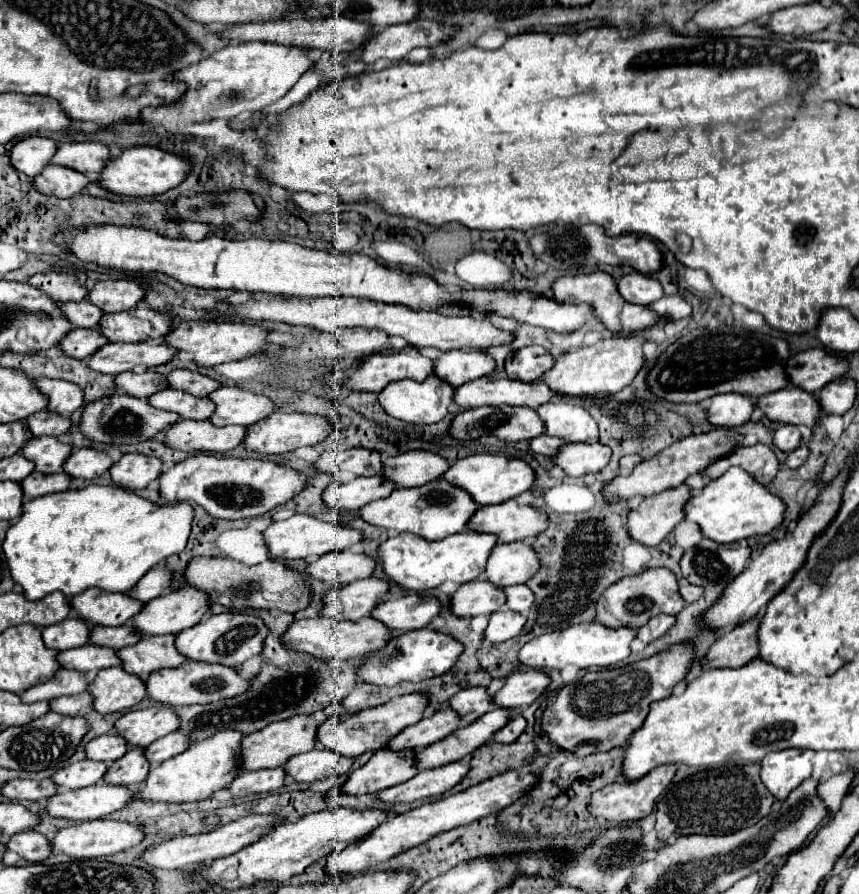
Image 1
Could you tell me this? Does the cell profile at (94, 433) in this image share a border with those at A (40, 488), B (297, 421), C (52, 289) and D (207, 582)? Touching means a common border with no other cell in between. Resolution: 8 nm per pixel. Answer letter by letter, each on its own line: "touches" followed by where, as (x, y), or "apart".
A: apart
B: apart
C: apart
D: apart

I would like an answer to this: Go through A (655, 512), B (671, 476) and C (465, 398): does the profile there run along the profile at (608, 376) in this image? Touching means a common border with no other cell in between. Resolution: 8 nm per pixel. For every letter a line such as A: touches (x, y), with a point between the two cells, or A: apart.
A: apart
B: apart
C: touches (554, 390)

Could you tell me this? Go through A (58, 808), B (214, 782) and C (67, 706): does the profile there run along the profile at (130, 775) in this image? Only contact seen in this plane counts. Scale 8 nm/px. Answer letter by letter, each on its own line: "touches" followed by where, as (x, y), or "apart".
A: touches (118, 784)
B: touches (146, 777)
C: apart

